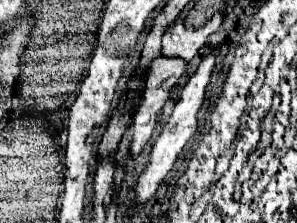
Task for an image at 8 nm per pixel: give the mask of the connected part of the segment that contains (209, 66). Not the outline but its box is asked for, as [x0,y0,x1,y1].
[136,47,218,203]

